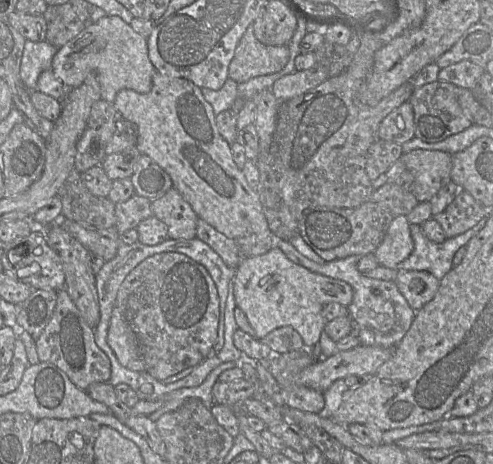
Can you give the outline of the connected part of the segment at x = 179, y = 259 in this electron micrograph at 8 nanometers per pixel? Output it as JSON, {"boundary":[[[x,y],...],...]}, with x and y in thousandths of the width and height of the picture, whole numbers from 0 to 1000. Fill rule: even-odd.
{"boundary":[[[329,543],[282,567],[247,608],[235,659],[264,700],[294,797],[333,819],[430,767],[442,726],[446,647],[420,580],[359,543]]]}

